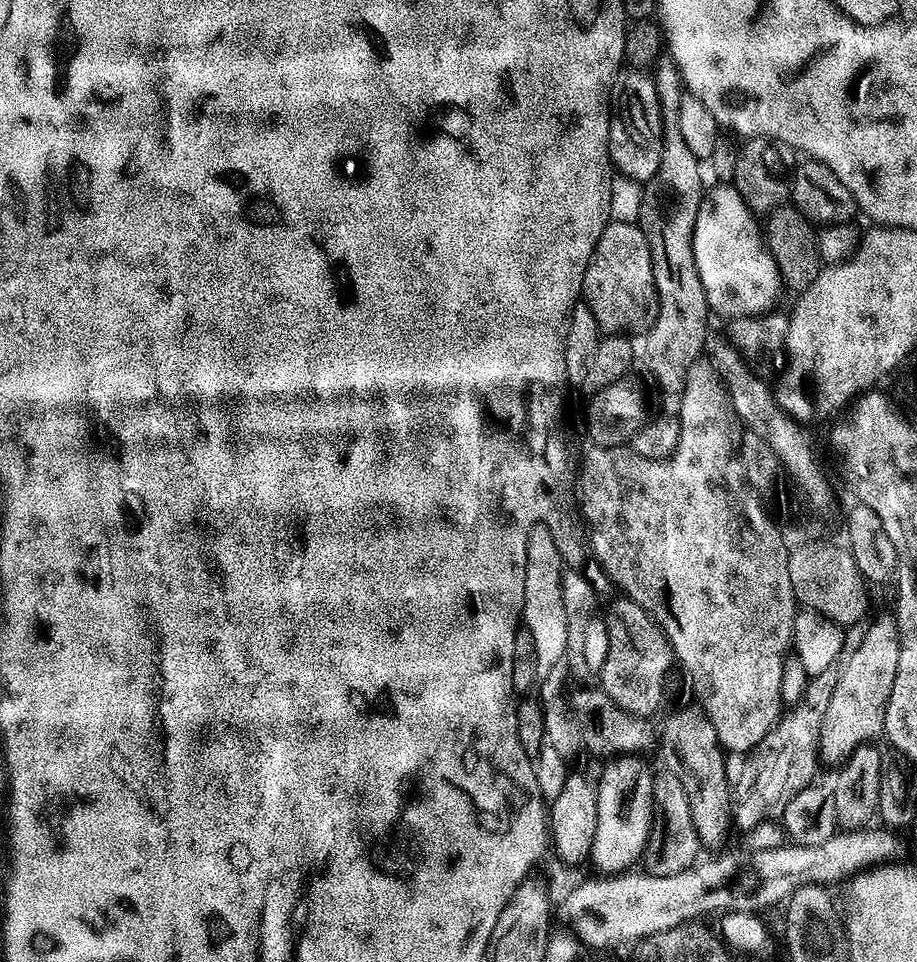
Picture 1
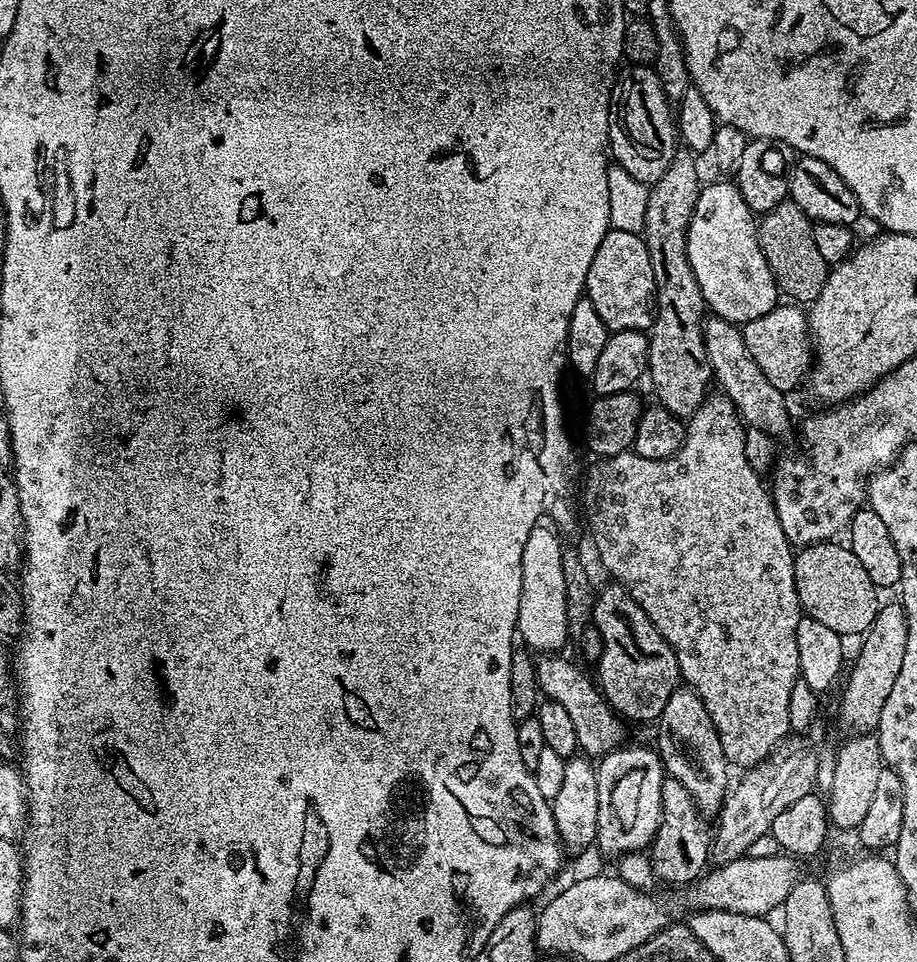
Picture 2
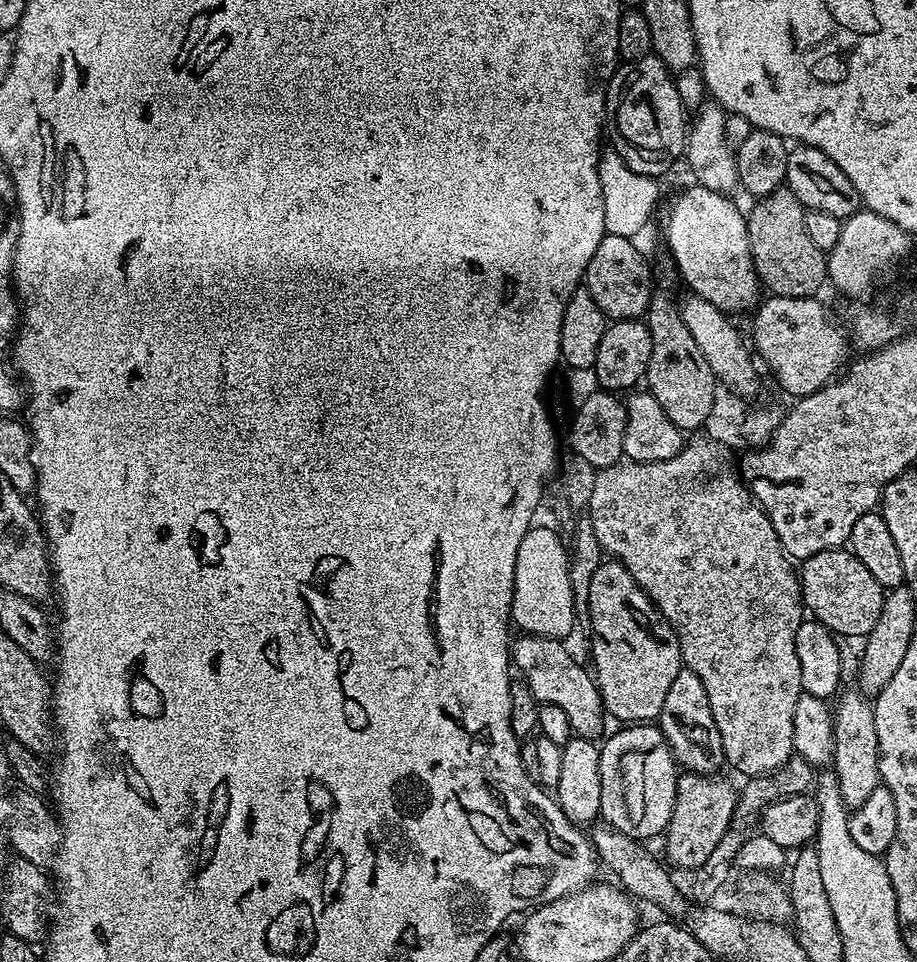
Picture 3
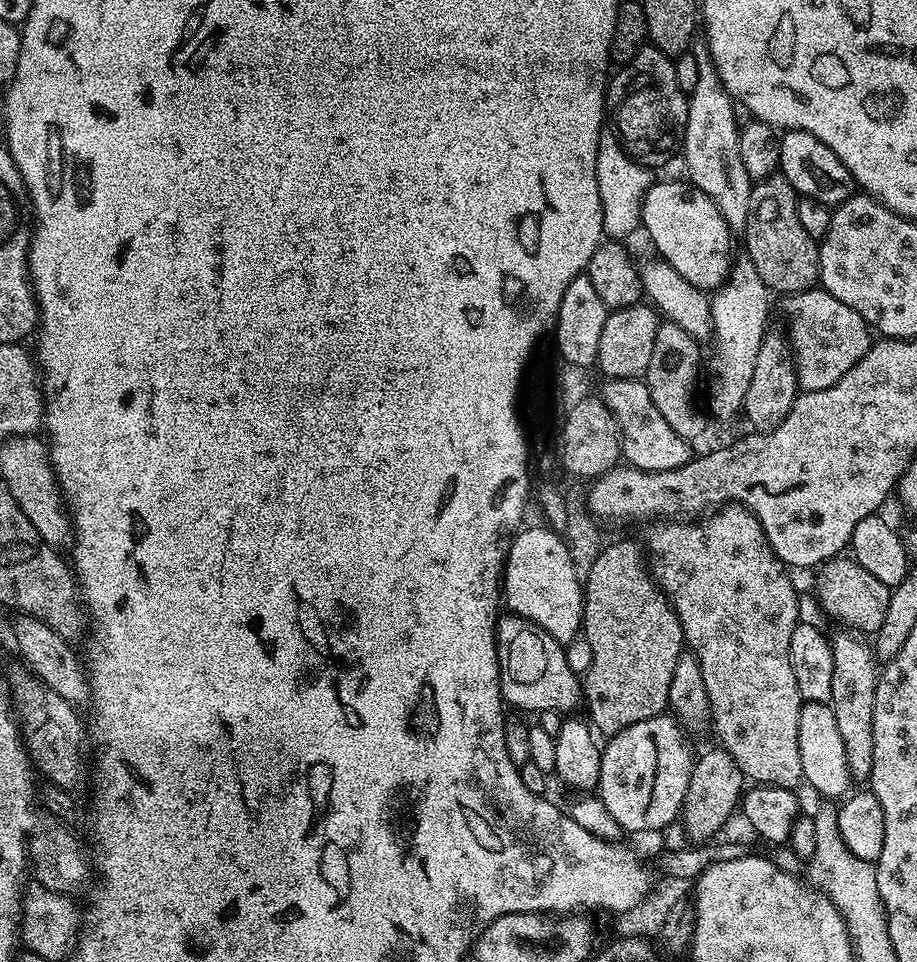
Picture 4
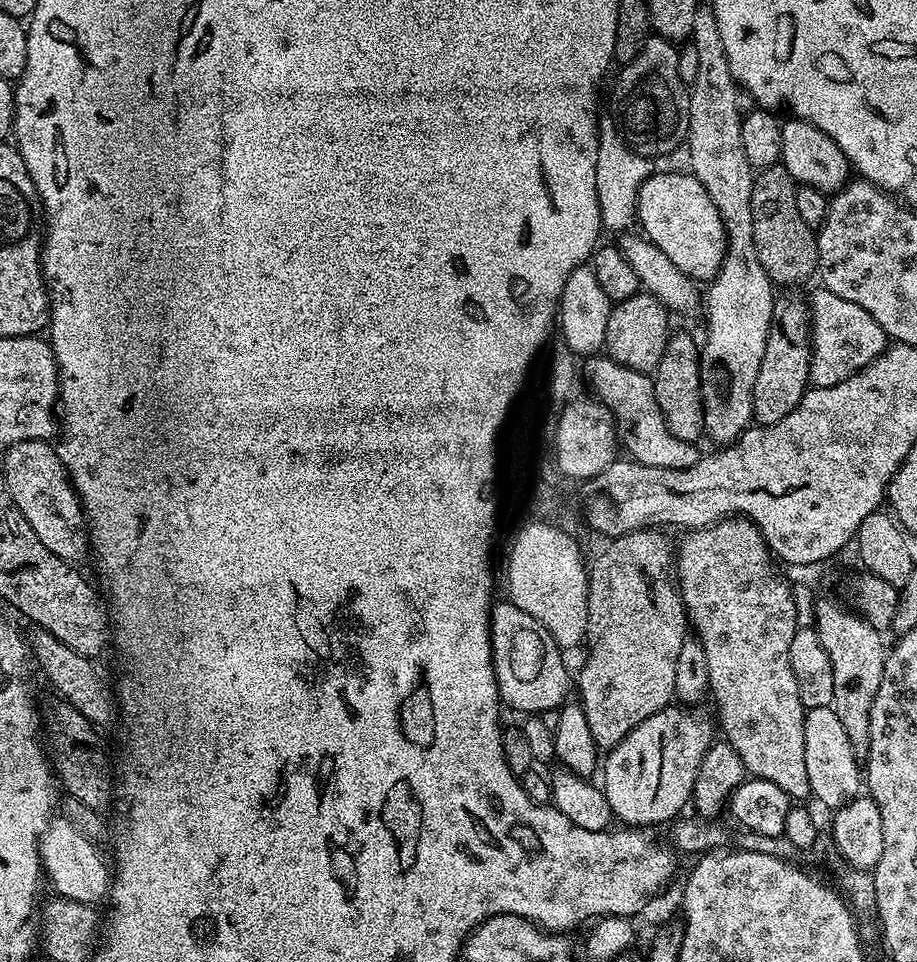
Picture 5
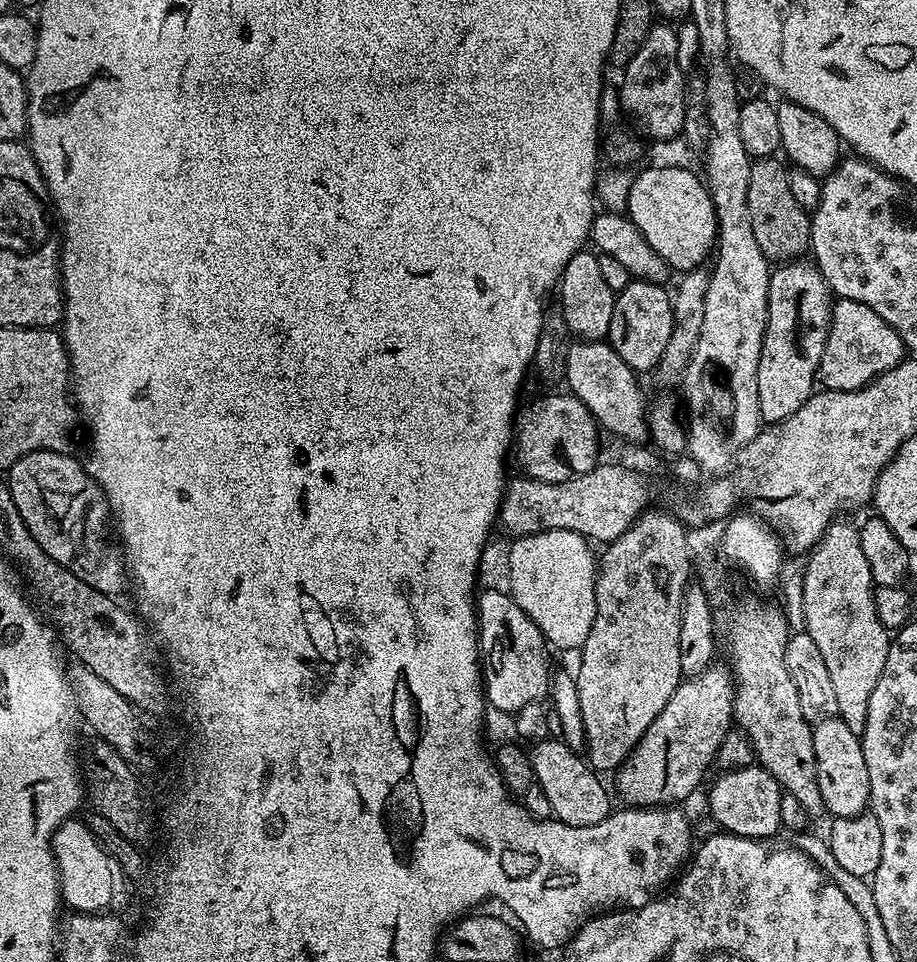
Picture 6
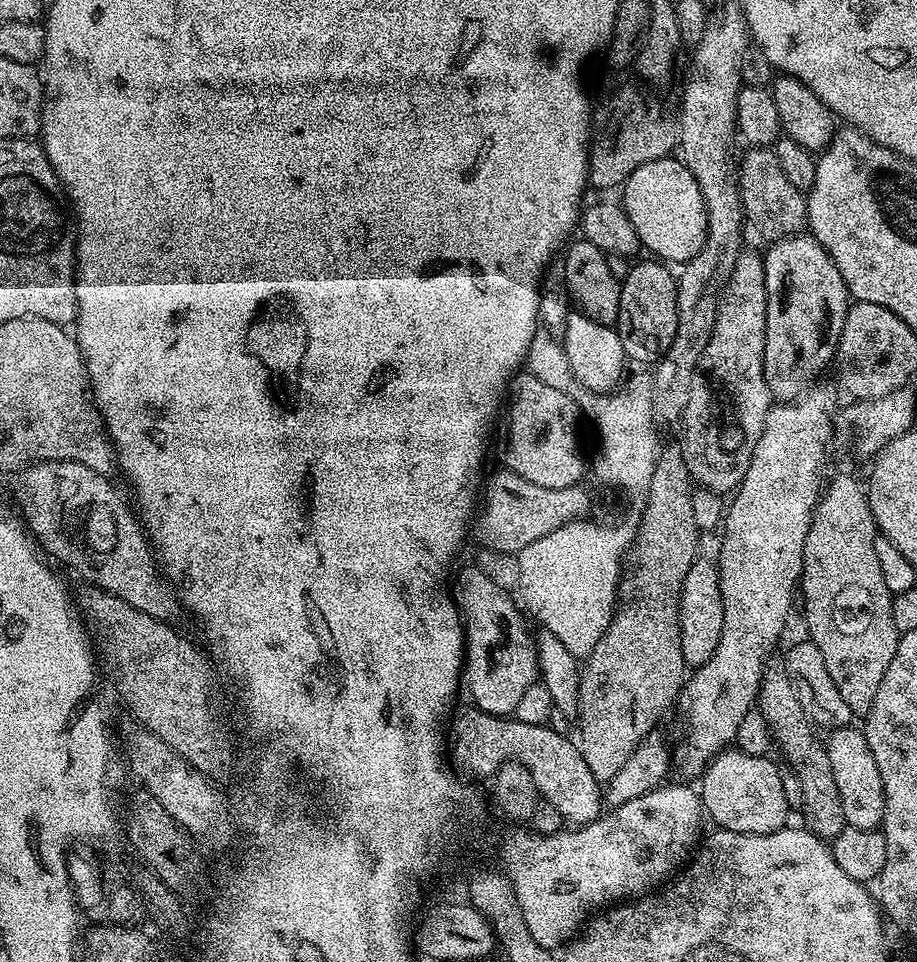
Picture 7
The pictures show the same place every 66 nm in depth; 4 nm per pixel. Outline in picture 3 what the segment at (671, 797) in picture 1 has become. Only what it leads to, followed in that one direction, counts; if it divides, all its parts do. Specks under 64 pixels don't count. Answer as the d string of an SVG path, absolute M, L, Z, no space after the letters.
M681 771L676 777L676 801L672 817L663 833L667 863L673 869L696 868L706 862L722 836L733 827L738 788L720 774Z

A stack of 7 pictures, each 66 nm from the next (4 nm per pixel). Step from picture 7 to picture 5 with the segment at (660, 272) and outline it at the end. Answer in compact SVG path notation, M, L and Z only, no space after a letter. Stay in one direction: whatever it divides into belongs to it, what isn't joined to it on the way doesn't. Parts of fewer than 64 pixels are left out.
M638 291L630 298L613 303L610 322L606 322L606 338L603 351L614 363L635 372L651 373L660 355L664 353L665 343L670 335L668 328L670 313L658 298L649 292Z

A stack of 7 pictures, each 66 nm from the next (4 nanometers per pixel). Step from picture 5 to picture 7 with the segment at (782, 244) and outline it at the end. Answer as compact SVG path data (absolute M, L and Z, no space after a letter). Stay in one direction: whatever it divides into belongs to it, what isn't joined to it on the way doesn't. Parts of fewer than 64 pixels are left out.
M771 147L748 148L745 153L738 160L738 187L745 221L751 227L753 224L757 234L765 236L768 242L803 233L808 218L808 201L805 193L794 190L786 174L782 174L782 166L778 166L775 151Z

